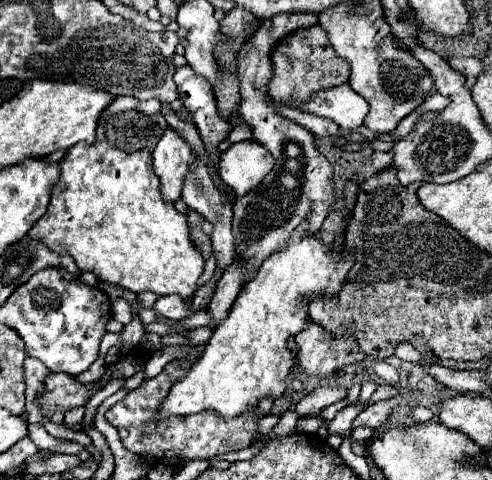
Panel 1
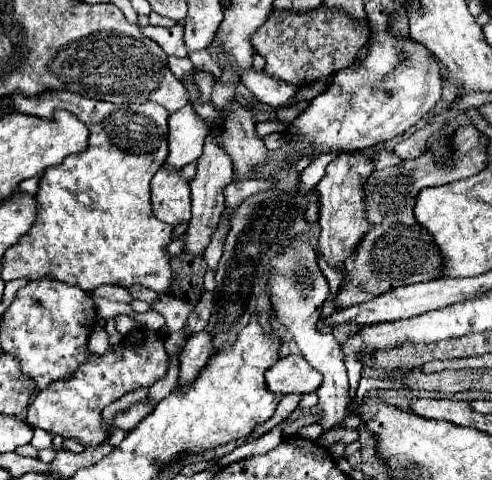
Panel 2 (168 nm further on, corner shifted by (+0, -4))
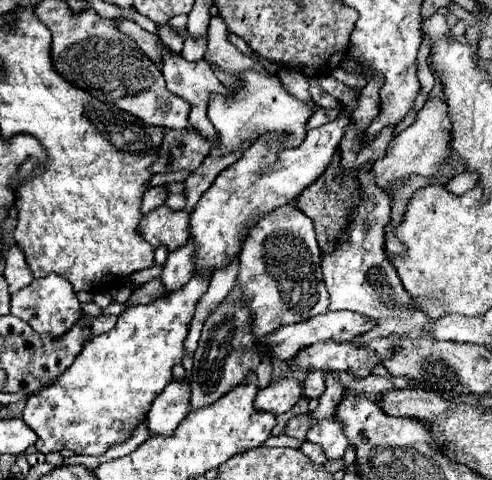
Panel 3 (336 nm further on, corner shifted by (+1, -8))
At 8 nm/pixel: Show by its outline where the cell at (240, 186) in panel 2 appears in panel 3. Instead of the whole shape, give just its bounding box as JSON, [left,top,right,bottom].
[23,276,209,454]

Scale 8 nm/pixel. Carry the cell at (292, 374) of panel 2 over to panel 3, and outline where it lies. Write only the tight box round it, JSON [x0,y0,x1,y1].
[255,378,301,416]

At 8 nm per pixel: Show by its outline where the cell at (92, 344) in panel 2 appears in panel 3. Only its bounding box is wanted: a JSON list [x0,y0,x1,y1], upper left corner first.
[91,316,117,336]

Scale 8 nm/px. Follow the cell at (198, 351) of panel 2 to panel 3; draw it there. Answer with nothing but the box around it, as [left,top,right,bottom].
[147,382,191,436]

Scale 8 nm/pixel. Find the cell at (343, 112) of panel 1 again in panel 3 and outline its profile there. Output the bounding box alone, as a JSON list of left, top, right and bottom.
[205,16,263,76]

